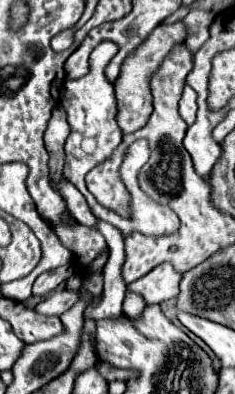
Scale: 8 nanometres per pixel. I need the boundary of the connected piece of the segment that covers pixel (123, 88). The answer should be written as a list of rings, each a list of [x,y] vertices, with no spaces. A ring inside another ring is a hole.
[[[184,21],[156,27],[152,31],[152,35],[146,39],[146,43],[142,43],[142,47],[138,49],[134,59],[130,59],[130,63],[126,63],[126,67],[122,67],[122,79],[118,79],[118,83],[116,83],[116,99],[118,99],[118,125],[122,127],[124,133],[138,131],[150,119],[150,115],[152,115],[150,79],[158,71],[158,65],[162,65],[162,59],[174,47],[174,43],[184,43],[186,35],[188,35],[188,27],[184,25]]]

